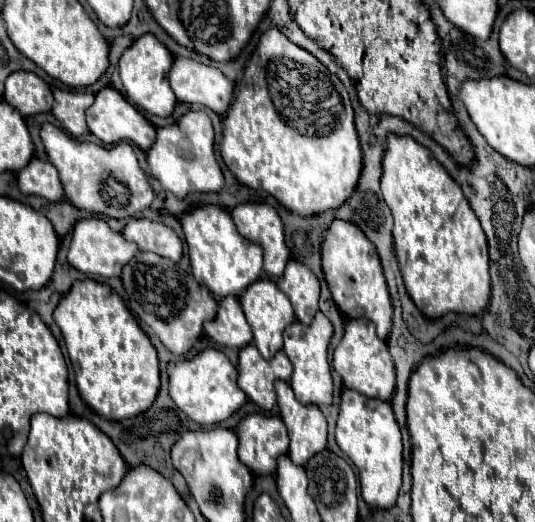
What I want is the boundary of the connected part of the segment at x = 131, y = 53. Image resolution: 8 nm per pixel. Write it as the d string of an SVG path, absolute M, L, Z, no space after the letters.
M144 34L140 38L136 38L120 56L118 68L120 68L120 78L124 84L124 90L128 94L128 98L142 110L156 114L156 116L170 116L176 104L176 96L168 84L168 70L172 66L174 56L166 50L164 44L160 44L156 40L154 34Z

